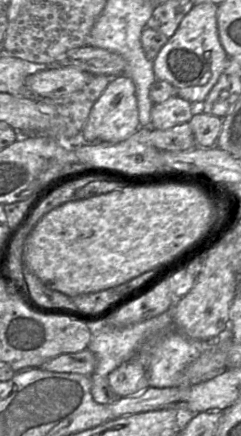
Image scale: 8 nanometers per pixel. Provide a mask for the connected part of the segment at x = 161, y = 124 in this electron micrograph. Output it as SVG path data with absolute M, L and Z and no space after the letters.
M176 95L166 101L154 104L151 110L151 127L167 130L192 118L190 102Z

